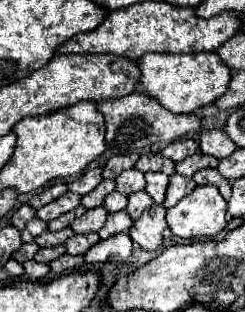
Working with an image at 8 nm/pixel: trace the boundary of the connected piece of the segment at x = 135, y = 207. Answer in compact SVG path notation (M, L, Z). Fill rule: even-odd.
M142 190L142 192L134 192L134 194L128 196L126 212L128 212L128 216L130 216L132 220L138 220L140 214L142 214L146 208L150 208L152 204L154 204L154 200L152 200L144 190Z

